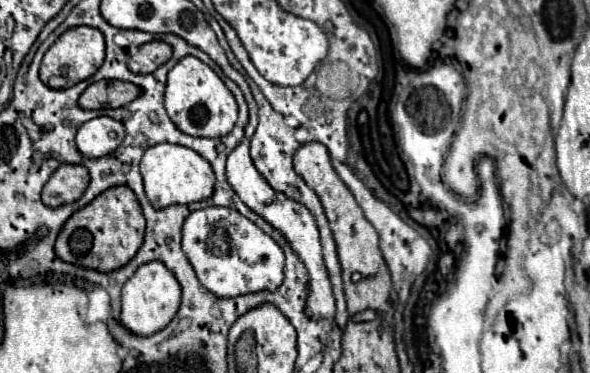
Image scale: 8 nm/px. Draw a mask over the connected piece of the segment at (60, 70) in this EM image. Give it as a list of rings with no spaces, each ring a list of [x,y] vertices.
[[[85,25],[83,27],[71,27],[45,53],[41,69],[39,69],[39,77],[43,83],[47,83],[51,75],[61,75],[69,81],[69,85],[77,85],[79,81],[91,77],[103,65],[103,59],[105,59],[105,37],[103,37],[103,33],[99,29],[85,27]]]

